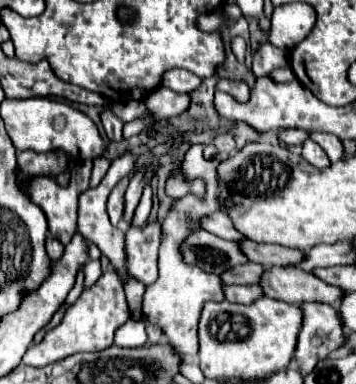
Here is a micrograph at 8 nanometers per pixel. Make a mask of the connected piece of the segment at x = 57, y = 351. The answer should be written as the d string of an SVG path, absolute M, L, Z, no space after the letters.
M103 271L99 281L87 287L81 297L67 307L61 323L49 329L39 345L33 345L25 355L25 363L33 367L45 367L61 357L69 357L81 351L97 351L113 345L115 329L121 327L129 319L129 307L125 301L125 293L121 289L121 281L115 271Z

